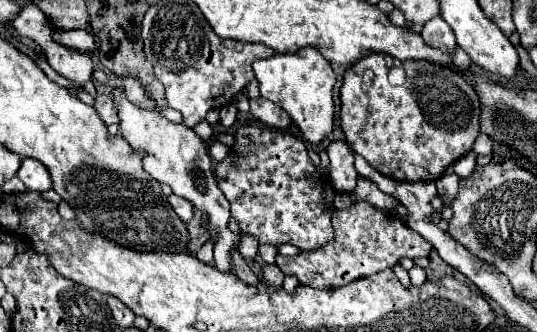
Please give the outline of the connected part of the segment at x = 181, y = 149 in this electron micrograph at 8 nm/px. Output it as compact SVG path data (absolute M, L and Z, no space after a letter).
M114 91L114 103L120 117L120 135L138 151L144 153L144 169L150 177L158 183L168 183L174 195L180 195L192 203L196 211L204 217L204 229L208 231L208 239L214 243L214 267L222 273L234 271L232 267L232 251L238 245L240 237L228 227L230 219L230 205L222 191L216 185L214 171L212 171L212 157L204 141L194 133L192 127L182 123L172 123L162 117L156 109L140 109L134 107L124 91Z

